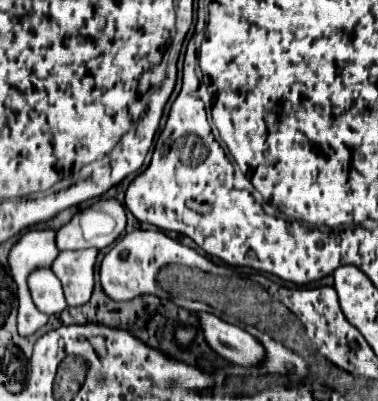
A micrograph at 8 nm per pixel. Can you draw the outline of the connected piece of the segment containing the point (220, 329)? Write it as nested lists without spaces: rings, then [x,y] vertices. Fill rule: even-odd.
[[[196,312],[196,318],[200,322],[206,344],[222,358],[242,366],[254,366],[264,356],[260,342],[256,342],[256,338],[252,338],[240,326],[228,324],[208,312]]]

